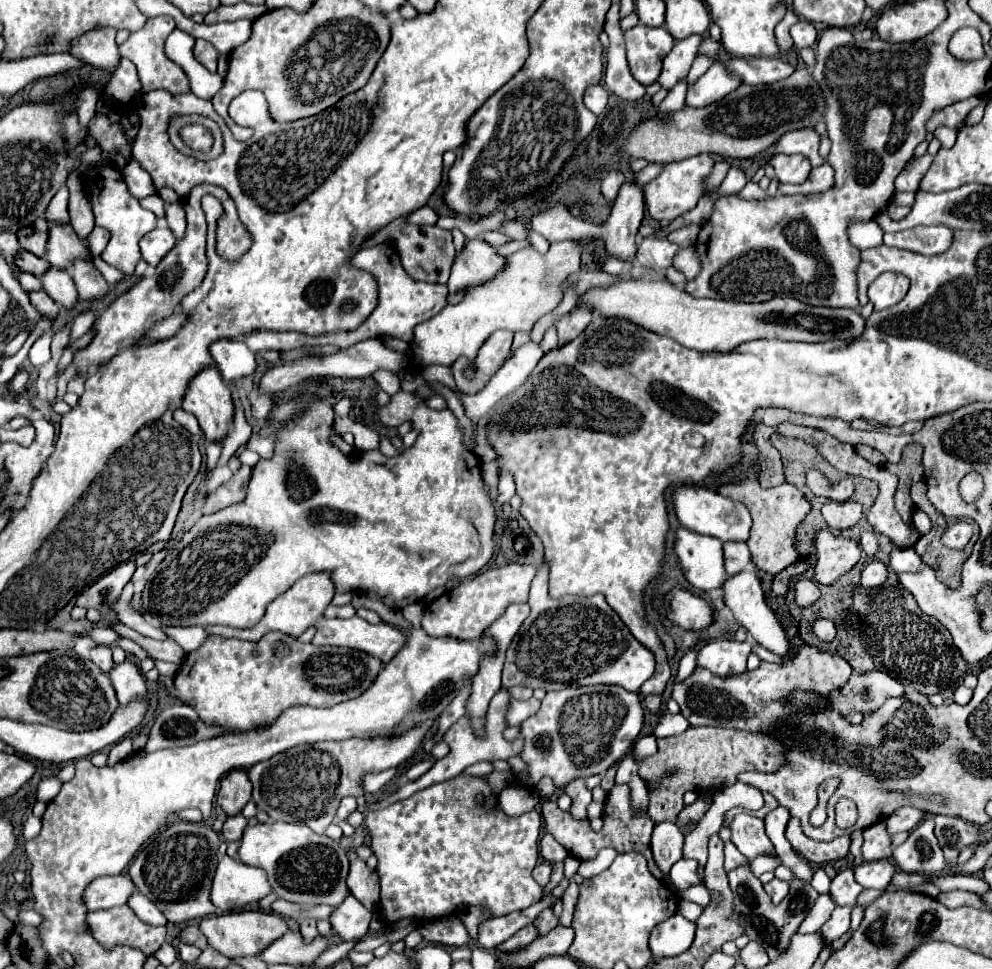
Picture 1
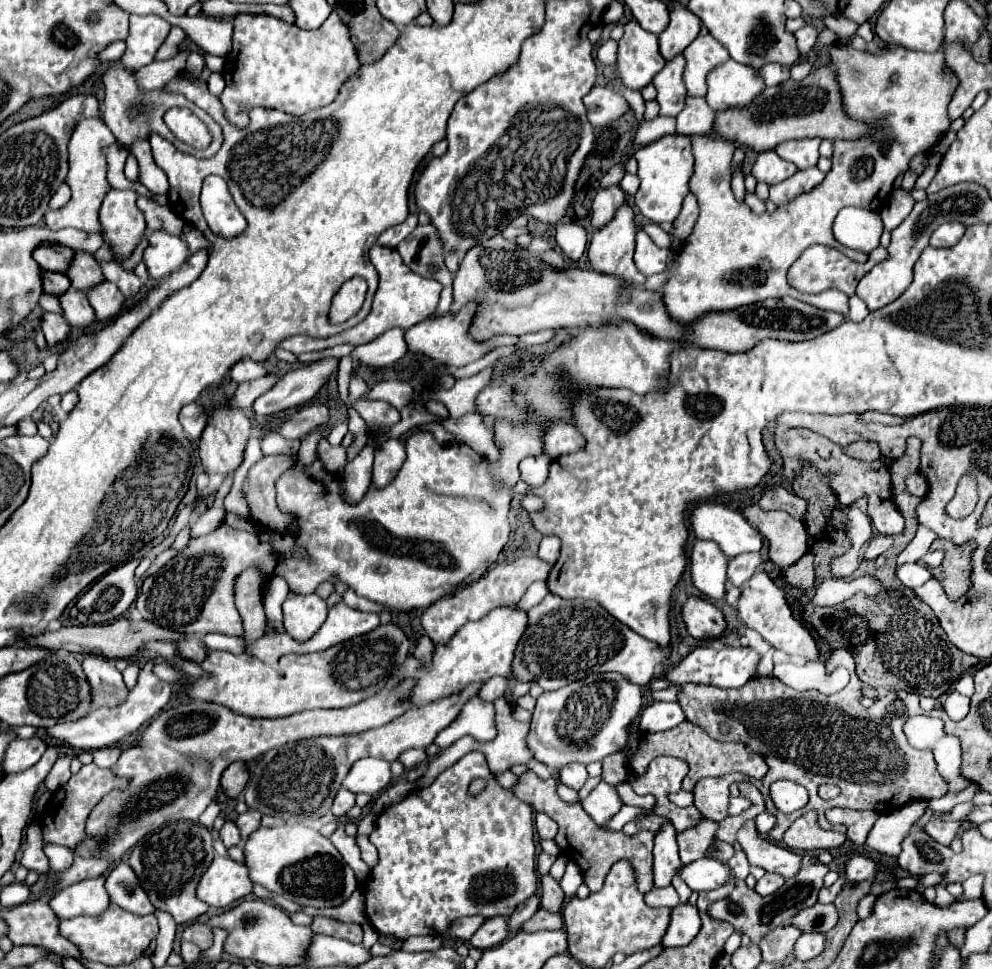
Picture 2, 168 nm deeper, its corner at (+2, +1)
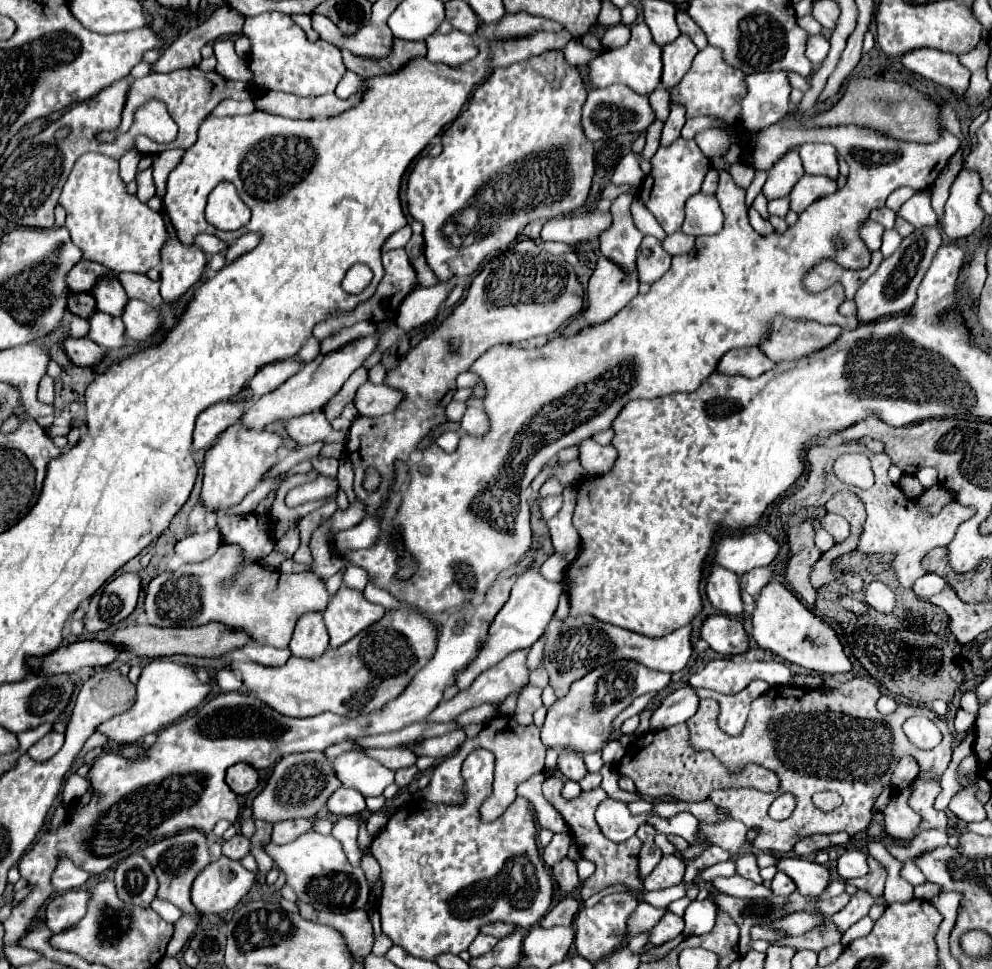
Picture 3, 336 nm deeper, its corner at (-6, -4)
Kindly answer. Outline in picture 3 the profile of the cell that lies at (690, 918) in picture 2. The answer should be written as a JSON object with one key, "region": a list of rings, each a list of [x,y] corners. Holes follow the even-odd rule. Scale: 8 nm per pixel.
{"region":[[[708,898],[694,900],[684,914],[684,920],[686,920],[684,936],[698,936],[698,934],[710,932],[716,922],[716,914],[718,914],[718,906],[712,900]]]}

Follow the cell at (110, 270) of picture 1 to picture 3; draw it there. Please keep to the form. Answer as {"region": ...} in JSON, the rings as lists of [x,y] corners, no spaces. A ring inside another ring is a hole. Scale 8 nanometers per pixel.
{"region":[[[88,152],[80,156],[64,184],[72,188],[64,192],[60,204],[66,210],[66,228],[72,234],[74,244],[84,252],[82,258],[90,262],[104,264],[112,272],[140,272],[140,274],[120,274],[120,282],[128,298],[144,300],[146,304],[159,308],[162,296],[158,292],[158,282],[144,276],[150,268],[160,266],[160,250],[170,238],[166,224],[158,212],[152,212],[136,196],[126,192],[126,184],[118,176],[118,162],[104,156]]]}

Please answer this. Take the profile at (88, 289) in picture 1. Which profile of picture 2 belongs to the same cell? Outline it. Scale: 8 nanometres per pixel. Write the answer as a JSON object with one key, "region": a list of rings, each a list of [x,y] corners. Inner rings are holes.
{"region":[[[102,281],[86,291],[88,301],[92,309],[96,311],[96,319],[100,321],[110,321],[114,319],[124,303],[124,295],[118,291],[118,287],[110,281]]]}

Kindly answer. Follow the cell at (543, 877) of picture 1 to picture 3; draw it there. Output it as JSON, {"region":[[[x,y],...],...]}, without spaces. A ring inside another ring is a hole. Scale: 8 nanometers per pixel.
{"region":[[[554,834],[550,844],[542,850],[542,858],[548,866],[554,866],[556,862],[560,862],[562,858],[566,858],[568,854],[568,846],[570,846],[570,836],[568,834]]]}

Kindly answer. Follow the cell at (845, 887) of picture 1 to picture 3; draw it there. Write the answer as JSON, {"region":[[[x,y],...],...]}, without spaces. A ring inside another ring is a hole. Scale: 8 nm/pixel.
{"region":[[[840,894],[840,896],[834,896],[834,898],[830,898],[830,900],[816,900],[816,902],[814,902],[814,908],[816,908],[820,914],[830,916],[830,914],[840,912],[840,910],[848,904],[848,900],[850,900],[848,894]]]}

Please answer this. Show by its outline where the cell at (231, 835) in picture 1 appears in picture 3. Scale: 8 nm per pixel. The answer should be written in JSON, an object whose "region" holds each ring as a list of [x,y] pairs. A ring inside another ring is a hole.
{"region":[[[236,834],[234,838],[222,844],[222,854],[230,860],[242,860],[248,852],[250,852],[250,840],[244,838],[242,834]]]}

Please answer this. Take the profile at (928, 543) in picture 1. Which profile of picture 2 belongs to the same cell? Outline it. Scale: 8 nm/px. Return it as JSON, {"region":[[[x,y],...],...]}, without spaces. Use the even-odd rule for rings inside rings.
{"region":[[[938,537],[932,543],[930,551],[936,549],[944,551],[944,561],[940,567],[932,569],[932,575],[942,583],[950,599],[958,599],[970,587],[970,557],[976,549],[976,543],[968,541],[964,545],[954,545],[952,541]]]}

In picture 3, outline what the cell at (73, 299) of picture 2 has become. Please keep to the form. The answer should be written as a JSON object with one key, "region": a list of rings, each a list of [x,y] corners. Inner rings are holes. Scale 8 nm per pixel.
{"region":[[[96,312],[90,318],[88,338],[106,350],[118,350],[118,348],[126,346],[126,342],[128,342],[126,334],[124,334],[124,322],[120,318],[104,314],[104,312]]]}

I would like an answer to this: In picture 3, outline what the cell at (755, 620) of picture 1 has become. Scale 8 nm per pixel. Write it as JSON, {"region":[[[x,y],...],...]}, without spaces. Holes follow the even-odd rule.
{"region":[[[776,580],[762,588],[756,600],[756,610],[752,614],[752,624],[752,638],[756,640],[756,644],[792,664],[798,664],[818,674],[852,672],[852,662],[844,654],[844,646],[840,644],[838,634],[822,618],[812,614],[786,586],[778,584]]]}

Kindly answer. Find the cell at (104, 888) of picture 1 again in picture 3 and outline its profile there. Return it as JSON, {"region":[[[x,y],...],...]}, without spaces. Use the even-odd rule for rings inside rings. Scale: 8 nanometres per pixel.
{"region":[[[70,890],[64,894],[58,894],[54,900],[50,900],[44,914],[44,924],[52,934],[58,934],[70,926],[74,926],[86,912],[90,894],[86,890]]]}

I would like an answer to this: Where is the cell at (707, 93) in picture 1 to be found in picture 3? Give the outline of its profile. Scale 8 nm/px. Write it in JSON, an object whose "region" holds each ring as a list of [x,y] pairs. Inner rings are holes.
{"region":[[[766,72],[746,76],[748,94],[740,102],[742,124],[750,132],[760,132],[788,114],[790,82],[786,72]]]}

